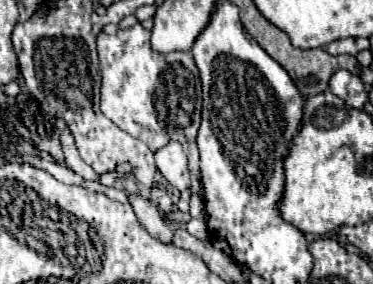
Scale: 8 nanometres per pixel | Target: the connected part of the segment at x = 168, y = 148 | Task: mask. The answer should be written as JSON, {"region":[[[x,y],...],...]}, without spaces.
{"region":[[[168,142],[154,156],[156,156],[156,168],[174,188],[178,188],[180,192],[190,188],[188,160],[180,142]]]}

